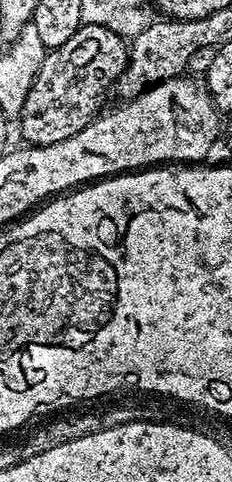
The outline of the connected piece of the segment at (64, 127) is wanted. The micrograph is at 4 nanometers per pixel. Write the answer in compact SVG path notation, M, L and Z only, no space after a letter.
M80 24L78 31L74 31L74 35L70 35L70 39L66 39L66 43L62 43L62 47L47 50L45 58L42 59L42 65L38 68L37 74L44 73L44 77L48 77L48 113L44 113L44 109L40 109L40 113L36 113L36 109L32 109L32 101L36 101L36 97L26 95L25 103L28 104L28 109L21 106L18 121L32 121L32 125L40 125L40 121L44 121L44 117L48 117L48 129L52 129L52 143L62 143L62 139L70 139L70 135L82 131L82 127L87 126L84 121L91 123L88 120L88 113L97 116L92 109L97 113L101 112L102 101L99 97L110 89L120 74L124 72L125 66L128 65L128 50L129 46L126 44L125 38L114 31L108 30L104 26Z

